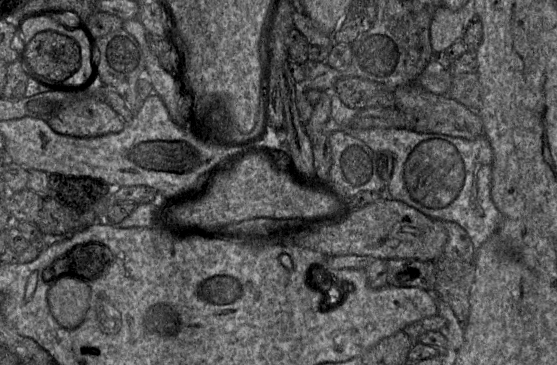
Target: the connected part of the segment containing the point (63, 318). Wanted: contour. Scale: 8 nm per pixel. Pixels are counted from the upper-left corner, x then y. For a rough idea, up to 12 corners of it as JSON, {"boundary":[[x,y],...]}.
{"boundary":[[57,279],[47,293],[50,312],[65,329],[88,309],[87,282]]}

